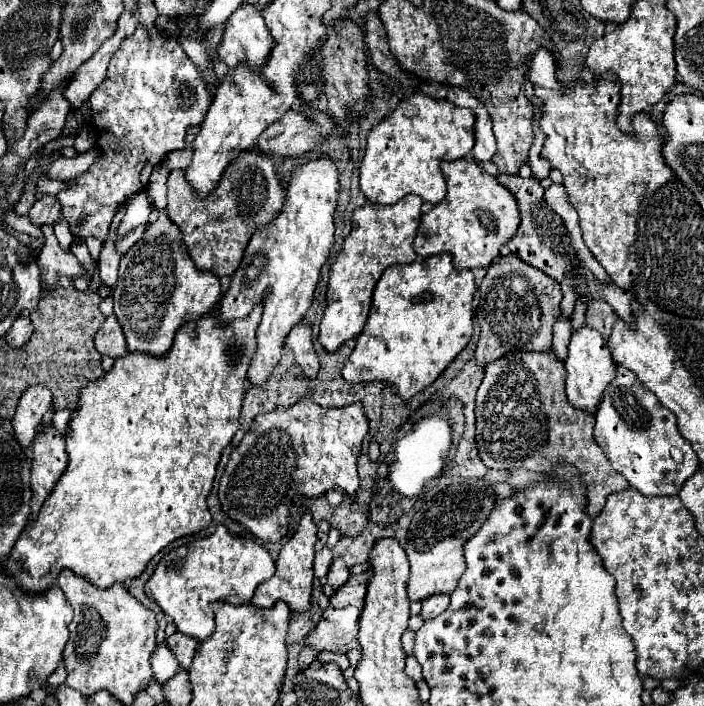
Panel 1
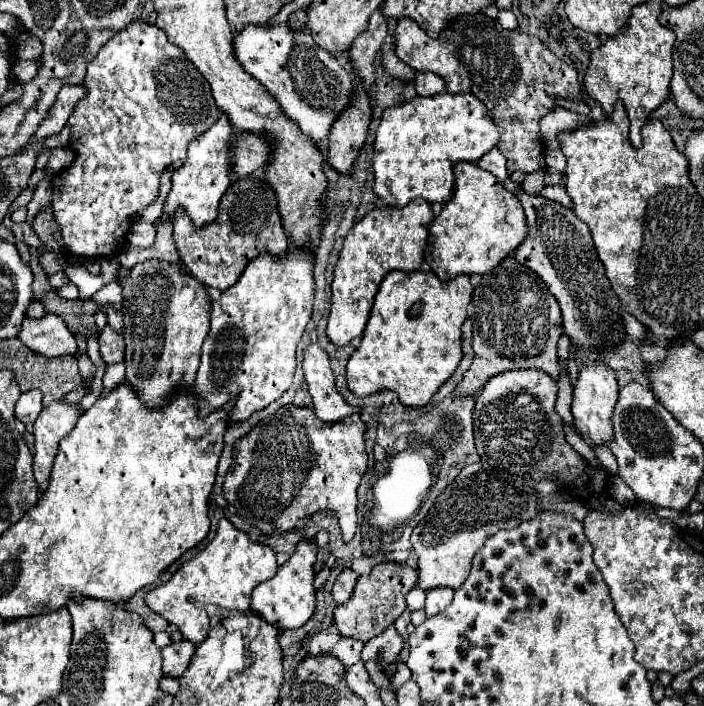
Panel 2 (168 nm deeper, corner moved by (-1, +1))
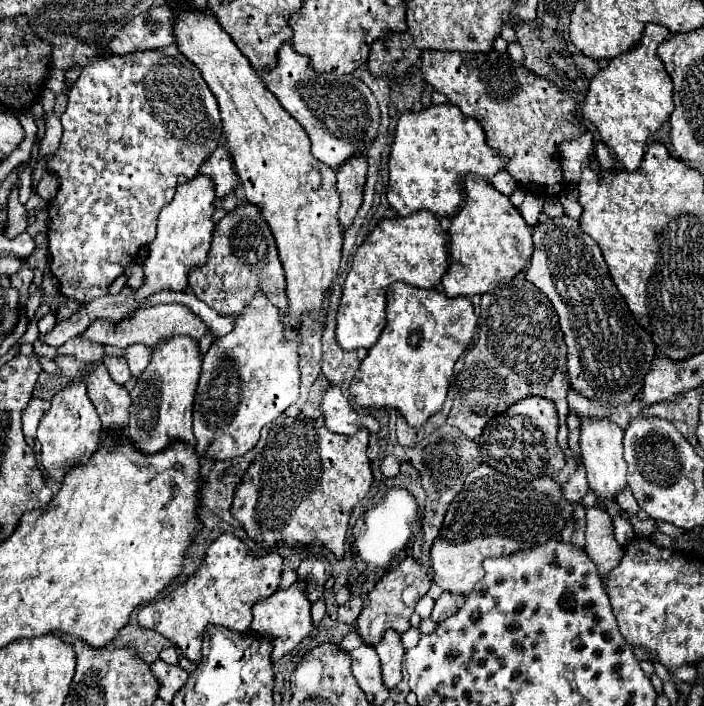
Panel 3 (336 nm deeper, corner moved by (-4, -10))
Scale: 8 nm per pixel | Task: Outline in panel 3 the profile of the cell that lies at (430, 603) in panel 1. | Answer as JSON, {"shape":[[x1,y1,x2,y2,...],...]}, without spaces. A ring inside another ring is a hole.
{"shape":[[443,592,443,594,435,600,435,608,433,608,431,620,433,620,433,622,441,622,441,620,453,616,453,614,463,606,463,602,465,602,463,596,451,594,451,592]]}

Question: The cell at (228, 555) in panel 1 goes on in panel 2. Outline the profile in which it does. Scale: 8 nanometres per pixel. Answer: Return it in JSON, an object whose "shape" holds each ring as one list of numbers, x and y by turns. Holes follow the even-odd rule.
{"shape":[[220,519,216,537,196,553,188,563,184,563,168,583,146,593,146,605,162,615,168,623,176,625,184,639,200,645,210,629,206,605,214,603,224,609,250,611,250,593,262,581,276,575,278,563,272,547,252,541,244,531,236,529,227,519]]}

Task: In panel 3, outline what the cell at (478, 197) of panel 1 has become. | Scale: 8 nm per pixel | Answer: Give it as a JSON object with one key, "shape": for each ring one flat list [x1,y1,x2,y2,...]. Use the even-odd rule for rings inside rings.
{"shape":[[473,174,465,178,465,204,451,220,449,242,449,268,441,278,443,292,449,298,491,292,495,286,509,282,519,270,523,270,533,252,531,228,519,210,485,178]]}

